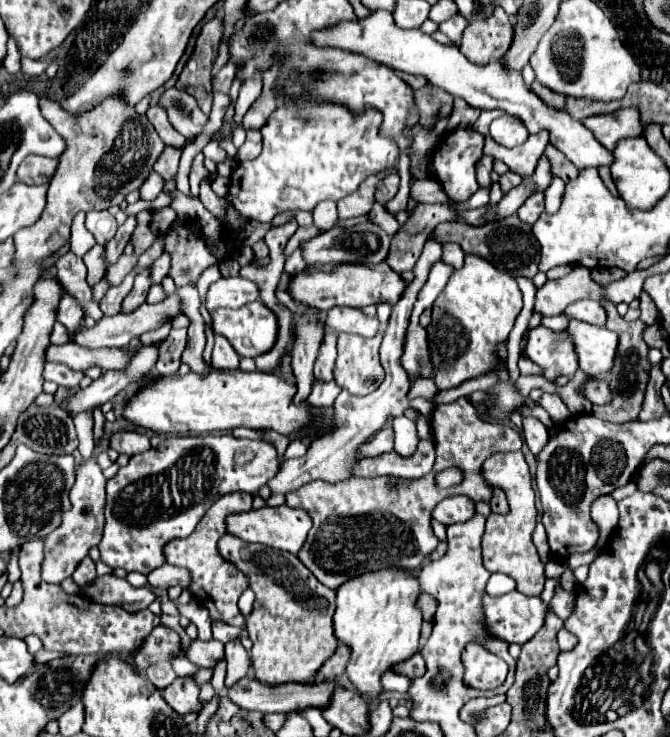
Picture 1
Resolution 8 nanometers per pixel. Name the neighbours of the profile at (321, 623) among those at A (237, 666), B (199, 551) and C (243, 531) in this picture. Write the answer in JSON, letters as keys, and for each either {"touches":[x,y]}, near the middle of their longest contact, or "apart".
{"A":{"touches":[249,663]},"B":{"touches":[232,562]},"C":{"touches":[262,544]}}

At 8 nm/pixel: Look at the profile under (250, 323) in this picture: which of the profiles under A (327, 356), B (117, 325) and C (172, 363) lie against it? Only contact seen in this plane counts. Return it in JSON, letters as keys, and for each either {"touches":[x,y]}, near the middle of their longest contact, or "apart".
{"A":"apart","B":"apart","C":"apart"}

